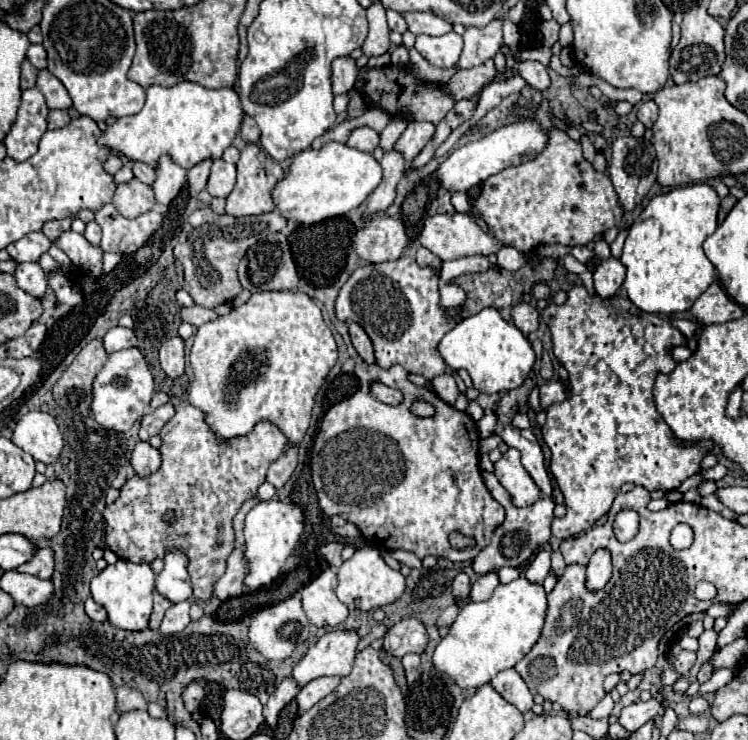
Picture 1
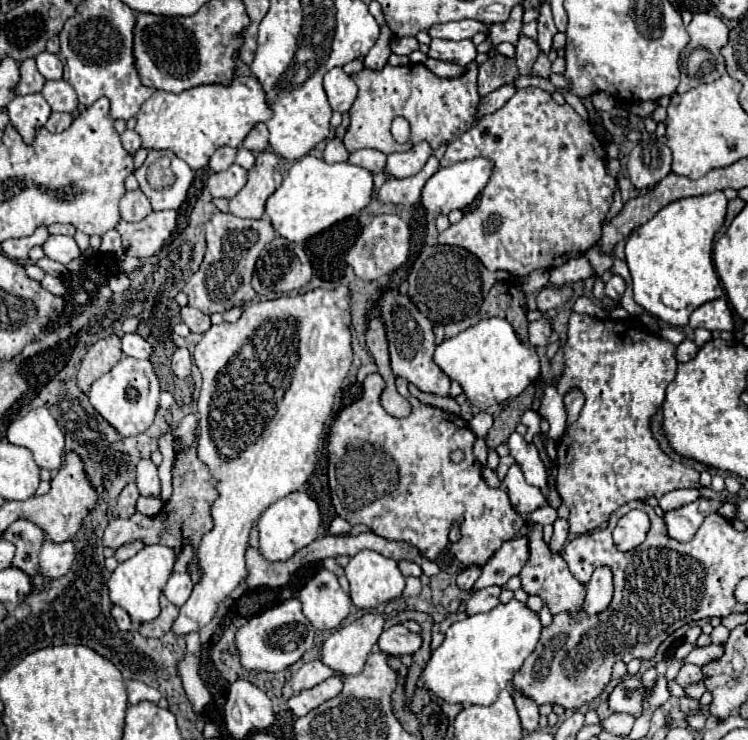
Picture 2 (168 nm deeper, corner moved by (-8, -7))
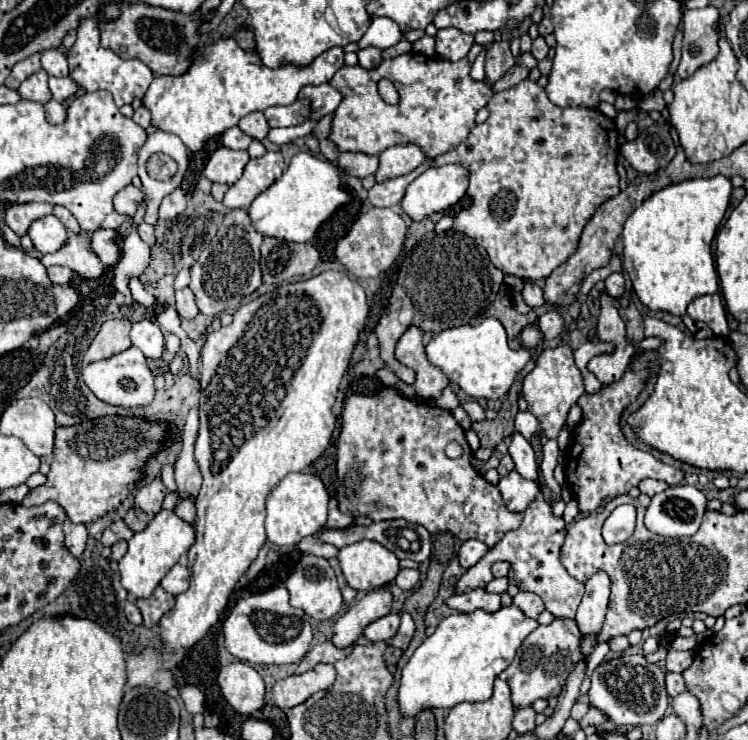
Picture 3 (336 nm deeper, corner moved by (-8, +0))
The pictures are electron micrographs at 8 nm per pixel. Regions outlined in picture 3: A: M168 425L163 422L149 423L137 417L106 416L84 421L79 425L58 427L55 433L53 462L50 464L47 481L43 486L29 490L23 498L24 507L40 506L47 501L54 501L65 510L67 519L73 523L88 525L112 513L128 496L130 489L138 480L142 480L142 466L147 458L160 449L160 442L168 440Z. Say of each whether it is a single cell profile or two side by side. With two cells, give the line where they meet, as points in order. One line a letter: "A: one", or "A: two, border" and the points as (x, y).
A: one

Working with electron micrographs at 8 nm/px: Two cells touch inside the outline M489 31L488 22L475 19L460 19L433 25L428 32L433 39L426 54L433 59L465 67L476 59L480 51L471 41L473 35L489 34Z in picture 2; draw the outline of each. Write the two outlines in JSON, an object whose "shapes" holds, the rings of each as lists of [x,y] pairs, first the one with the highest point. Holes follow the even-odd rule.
{"shapes":[[[[460,19],[433,25],[429,29],[431,38],[448,39],[451,41],[462,41],[462,39],[472,39],[475,33],[489,34],[490,25],[488,22],[477,21],[475,19]]],[[[433,38],[426,54],[433,59],[449,63],[457,63],[465,67],[477,57],[479,48],[475,47],[471,39],[451,41],[448,39]]]]}

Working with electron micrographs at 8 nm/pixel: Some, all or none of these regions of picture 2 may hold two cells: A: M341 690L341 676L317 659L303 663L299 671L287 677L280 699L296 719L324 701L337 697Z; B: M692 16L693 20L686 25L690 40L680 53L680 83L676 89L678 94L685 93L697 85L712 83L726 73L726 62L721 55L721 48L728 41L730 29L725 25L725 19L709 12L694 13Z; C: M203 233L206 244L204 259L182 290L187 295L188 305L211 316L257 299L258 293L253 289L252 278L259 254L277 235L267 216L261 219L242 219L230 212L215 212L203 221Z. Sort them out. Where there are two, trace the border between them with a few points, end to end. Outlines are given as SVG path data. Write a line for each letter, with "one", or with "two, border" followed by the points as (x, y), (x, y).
A: two, border (336, 674), (328, 676), (310, 687), (302, 688), (283, 701)
B: one
C: one

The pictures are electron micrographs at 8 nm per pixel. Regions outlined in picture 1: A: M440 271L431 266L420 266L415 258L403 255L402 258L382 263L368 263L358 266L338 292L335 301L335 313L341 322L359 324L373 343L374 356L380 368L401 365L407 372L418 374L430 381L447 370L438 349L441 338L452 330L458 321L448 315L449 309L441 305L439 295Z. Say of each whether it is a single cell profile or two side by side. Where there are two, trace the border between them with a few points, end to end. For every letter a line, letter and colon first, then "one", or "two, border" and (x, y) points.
A: one

